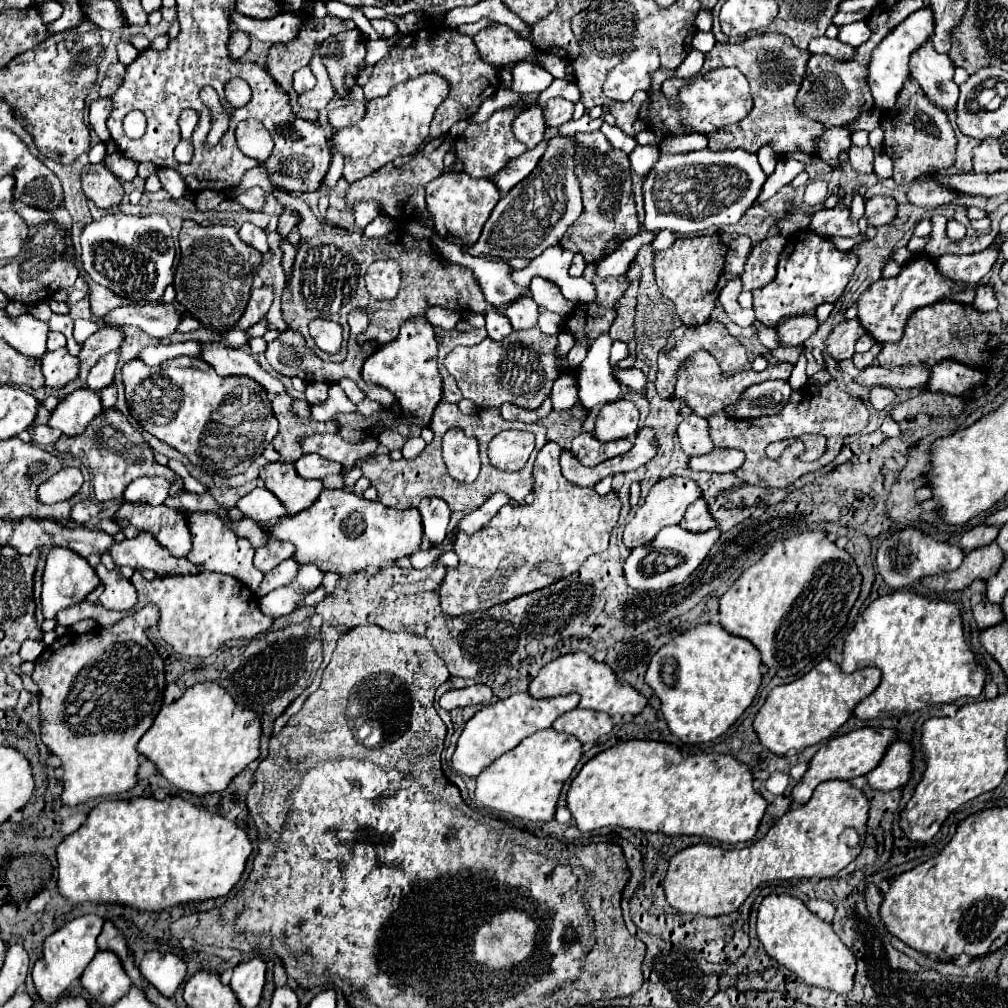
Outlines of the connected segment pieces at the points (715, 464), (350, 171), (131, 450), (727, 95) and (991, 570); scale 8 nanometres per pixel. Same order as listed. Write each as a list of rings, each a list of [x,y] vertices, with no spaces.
[[[714,448],[706,456],[696,456],[688,460],[690,470],[704,470],[704,472],[716,472],[716,474],[730,474],[736,472],[744,464],[744,452],[742,450],[730,450],[730,448]]]
[[[422,74],[408,82],[396,84],[388,96],[366,100],[364,118],[354,126],[338,130],[328,142],[334,152],[344,156],[346,182],[352,184],[400,156],[414,156],[428,138],[428,128],[436,108],[448,98],[448,94],[450,84],[446,78],[438,74]]]
[[[118,410],[102,412],[82,436],[62,436],[56,446],[58,452],[70,452],[74,458],[86,462],[94,476],[94,494],[98,502],[106,502],[112,498],[120,498],[128,484],[140,476],[164,476],[170,482],[174,480],[174,472],[168,466],[160,466],[154,458],[152,448],[144,442],[142,434],[132,428],[128,418]]]
[[[720,68],[720,70],[710,70],[708,74],[698,74],[688,86],[684,86],[684,90],[680,90],[680,102],[682,102],[680,108],[670,108],[664,96],[652,100],[646,116],[646,126],[664,130],[668,136],[682,134],[684,130],[680,128],[680,124],[686,124],[688,132],[696,130],[700,134],[708,134],[728,124],[740,122],[752,110],[748,80],[736,68]]]
[[[996,542],[968,552],[964,562],[960,564],[960,568],[956,568],[952,574],[946,576],[944,590],[956,592],[956,590],[964,590],[974,580],[988,580],[990,576],[994,576],[998,572],[1002,560],[1004,560],[1004,554],[996,546]]]

